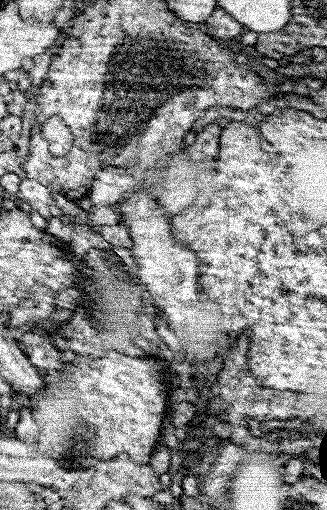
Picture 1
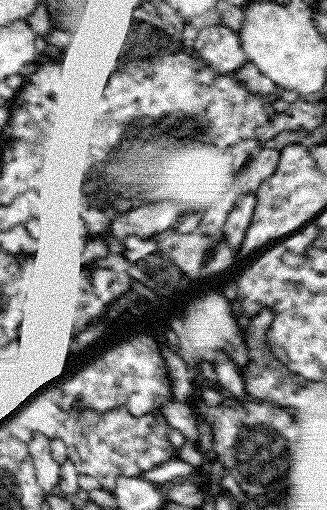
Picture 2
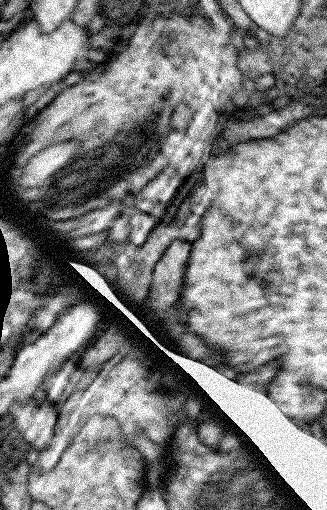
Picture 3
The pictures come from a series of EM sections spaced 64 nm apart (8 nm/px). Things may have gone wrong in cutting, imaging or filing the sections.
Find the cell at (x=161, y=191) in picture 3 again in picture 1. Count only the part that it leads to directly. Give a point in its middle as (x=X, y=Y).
(x=110, y=185)

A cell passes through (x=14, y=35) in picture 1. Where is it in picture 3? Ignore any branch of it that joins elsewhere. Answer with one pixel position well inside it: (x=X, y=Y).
(x=24, y=60)

